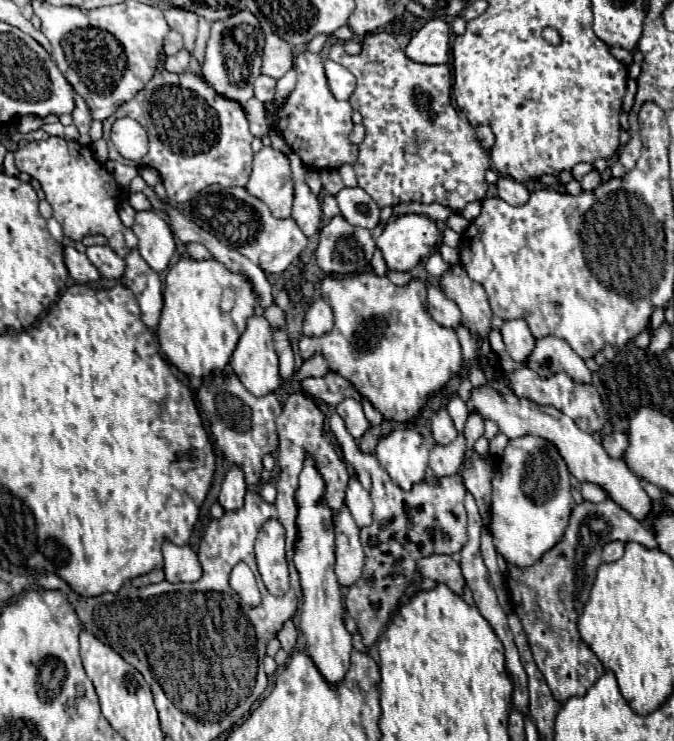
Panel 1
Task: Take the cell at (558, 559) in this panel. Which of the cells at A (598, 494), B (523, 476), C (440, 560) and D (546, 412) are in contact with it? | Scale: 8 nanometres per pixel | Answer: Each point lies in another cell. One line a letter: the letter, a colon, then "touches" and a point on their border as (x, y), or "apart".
A: touches (595, 502)
B: touches (547, 549)
C: apart
D: touches (625, 509)

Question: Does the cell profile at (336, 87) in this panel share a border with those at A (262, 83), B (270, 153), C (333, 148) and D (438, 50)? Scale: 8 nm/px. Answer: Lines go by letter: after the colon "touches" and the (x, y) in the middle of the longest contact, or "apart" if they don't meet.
A: apart
B: apart
C: touches (328, 85)
D: apart

